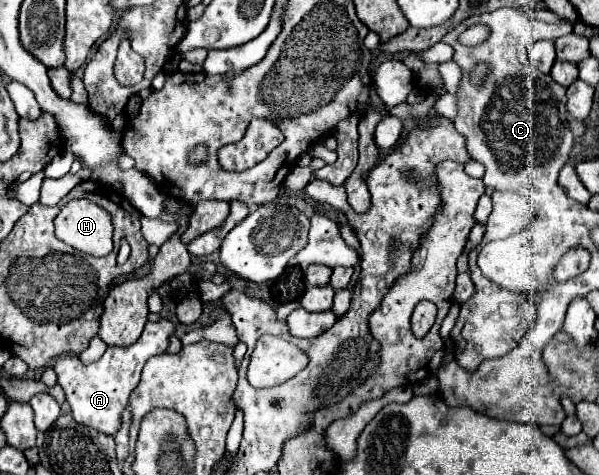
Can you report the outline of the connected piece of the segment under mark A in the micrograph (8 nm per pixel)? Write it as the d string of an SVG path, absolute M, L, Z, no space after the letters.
M159 319L147 323L141 337L127 347L109 347L97 361L85 365L77 355L59 355L55 359L57 381L67 395L71 413L77 423L93 427L105 435L115 435L121 427L121 413L127 407L131 391L139 385L141 369L145 361L153 355L165 353L169 347L169 337L175 333L175 323L169 319Z

